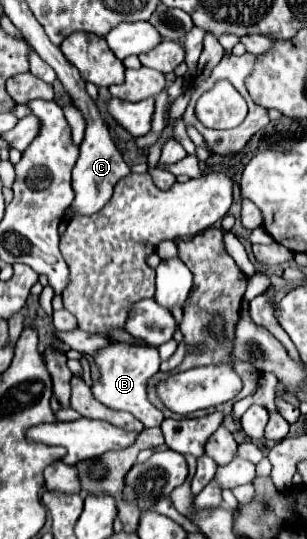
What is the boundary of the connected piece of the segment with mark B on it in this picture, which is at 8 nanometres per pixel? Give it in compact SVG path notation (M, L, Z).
M112 343L100 349L94 355L94 361L100 367L102 377L92 385L94 397L110 409L132 413L136 419L142 421L144 427L160 427L164 415L148 400L146 391L148 379L156 373L156 355L158 349L154 347L130 345L130 343Z

